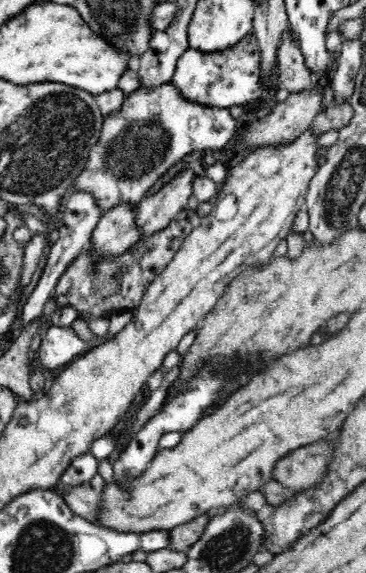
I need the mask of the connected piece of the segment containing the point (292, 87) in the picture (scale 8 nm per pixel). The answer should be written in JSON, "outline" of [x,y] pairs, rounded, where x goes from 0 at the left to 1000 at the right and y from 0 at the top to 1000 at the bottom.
{"outline":[[[790,59],[768,61],[768,73],[757,86],[760,136],[770,154],[792,164],[850,161],[872,145],[866,136]]]}

